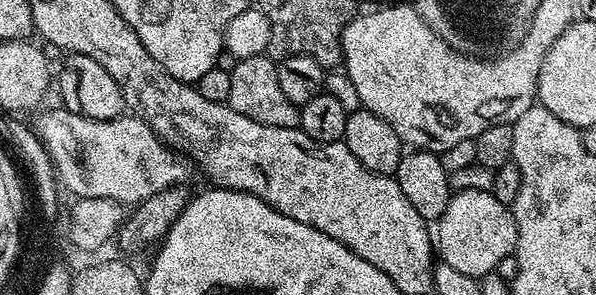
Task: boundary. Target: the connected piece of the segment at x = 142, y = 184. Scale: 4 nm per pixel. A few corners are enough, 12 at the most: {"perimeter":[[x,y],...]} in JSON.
{"perimeter":[[42,109],[35,131],[73,196],[133,208],[190,163],[143,119]]}

